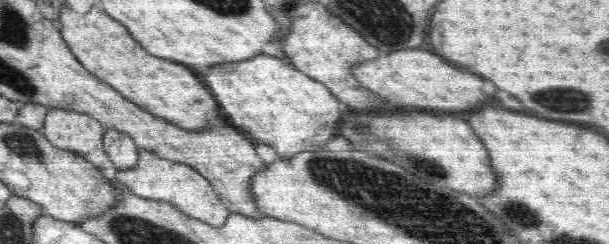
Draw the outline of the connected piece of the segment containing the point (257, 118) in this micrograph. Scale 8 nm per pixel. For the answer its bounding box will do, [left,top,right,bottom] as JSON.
[203,53,351,157]

